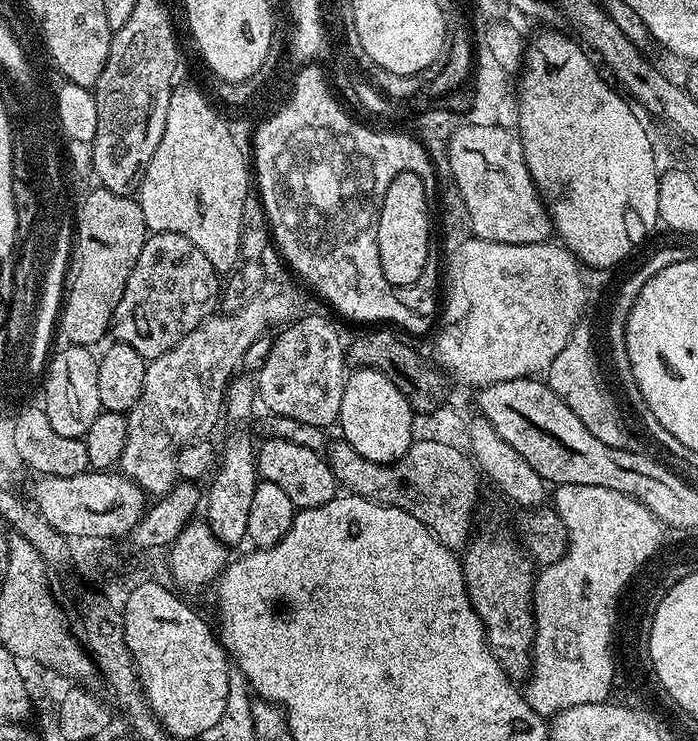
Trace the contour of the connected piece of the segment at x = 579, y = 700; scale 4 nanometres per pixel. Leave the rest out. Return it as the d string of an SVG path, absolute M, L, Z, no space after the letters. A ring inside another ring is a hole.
M573 484L559 485L555 492L554 511L564 524L568 535L568 548L564 551L564 557L558 562L539 569L536 585L532 588L536 637L532 643L532 671L526 680L528 688L523 689L528 704L539 716L545 718L551 718L570 706L584 704L584 672L588 672L586 676L598 678L598 696L603 696L607 691L610 674L607 652L609 623L603 609L610 606L609 598L616 596L617 589L620 589L624 580L627 580L633 568L637 565L647 565L653 559L651 556L658 552L662 544L652 540L654 532L650 530L648 520L640 516L640 510L646 510L648 507L632 496L618 494L618 490L606 490L606 486L574 486ZM588 520L592 520L592 528L586 528ZM610 530L616 532L612 536L616 540L612 542L608 542L608 534L606 534ZM598 591L601 594L605 593L605 597L599 598Z

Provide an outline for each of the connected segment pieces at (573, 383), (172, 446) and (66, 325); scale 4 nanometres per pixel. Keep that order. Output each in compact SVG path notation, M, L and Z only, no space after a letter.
M582 318L571 331L566 346L546 370L546 382L556 394L564 399L570 406L570 410L578 415L582 424L594 438L615 448L627 445L626 426L618 402L607 386L600 384L600 370L594 352L592 328L587 323L587 319Z
M276 278L265 283L257 296L236 313L228 315L212 314L202 321L182 342L178 342L166 354L147 361L142 382L142 394L138 402L126 413L128 429L126 430L126 450L122 450L118 468L123 475L129 476L145 494L152 498L165 496L178 483L176 459L184 445L200 441L209 435L207 433L220 420L220 412L226 408L226 389L228 381L243 365L246 350L260 336L265 335L275 324L287 325L297 319L296 311L300 304L296 301L296 288L292 284L283 284Z
M101 186L83 193L75 209L74 235L58 319L59 335L61 332L69 345L96 346L104 335L109 335L112 315L122 298L122 290L126 290L130 270L134 270L148 235L139 199L112 193Z

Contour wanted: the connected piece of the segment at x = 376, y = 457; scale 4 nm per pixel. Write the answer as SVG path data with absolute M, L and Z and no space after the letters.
M360 366L352 371L346 376L340 407L338 428L344 431L341 432L342 438L350 446L354 446L354 450L358 450L362 458L370 458L370 462L379 464L392 464L402 458L414 442L414 413L410 402L402 394L402 390L398 390L398 386L394 386L394 382L390 382L390 378L386 378L386 374L379 372L377 368Z

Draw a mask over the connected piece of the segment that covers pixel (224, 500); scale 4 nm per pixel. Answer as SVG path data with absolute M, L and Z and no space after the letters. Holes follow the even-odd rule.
M236 428L224 440L224 457L218 460L218 467L211 477L212 485L203 497L203 519L212 535L221 544L235 546L247 537L246 522L250 519L250 502L254 499L254 490L258 483L256 470L256 448L252 436L244 428ZM216 476L216 477L215 477ZM213 479L213 480L212 480ZM208 508L208 509L207 509Z

